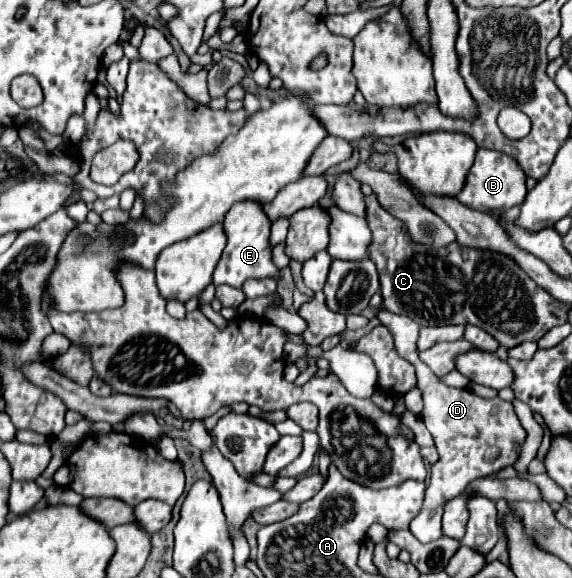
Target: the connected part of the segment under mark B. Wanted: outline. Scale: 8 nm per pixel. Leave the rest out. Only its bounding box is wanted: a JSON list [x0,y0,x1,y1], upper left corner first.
[457,149,525,213]

